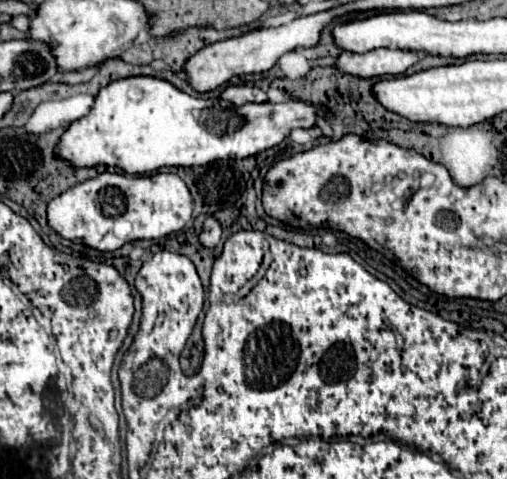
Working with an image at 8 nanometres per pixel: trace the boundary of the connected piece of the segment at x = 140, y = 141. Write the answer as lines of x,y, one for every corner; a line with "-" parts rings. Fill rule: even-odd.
126,77
126,79
116,79
112,83
108,83
106,87
102,87
98,91
98,95
94,97
94,105
92,109
88,111
88,115
84,115
82,119
74,121
60,137
58,145
56,145
56,157
58,159
64,159
68,161
70,165
74,167
96,167
96,165
110,165
110,167
120,167
122,171
126,173
134,173
134,175
142,175
142,173
152,173
160,167
196,167
196,165
208,165
212,161
218,161
218,159
246,159
250,155
256,155
260,151
266,151
274,145
278,145
292,129
296,127
314,127
314,113
320,113
324,109
316,107
316,105
310,105
310,103
304,103
304,101
284,101
284,103
246,103
246,105
232,105
232,103
226,103
224,99
200,99
200,97
192,97
180,89
176,89
170,81
164,81
164,79
158,79
158,77

